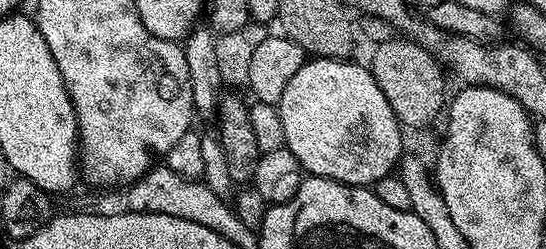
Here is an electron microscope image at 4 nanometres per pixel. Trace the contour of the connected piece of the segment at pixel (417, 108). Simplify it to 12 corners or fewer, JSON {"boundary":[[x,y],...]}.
{"boundary":[[406,38],[377,44],[368,62],[403,127],[443,113],[447,75]]}

